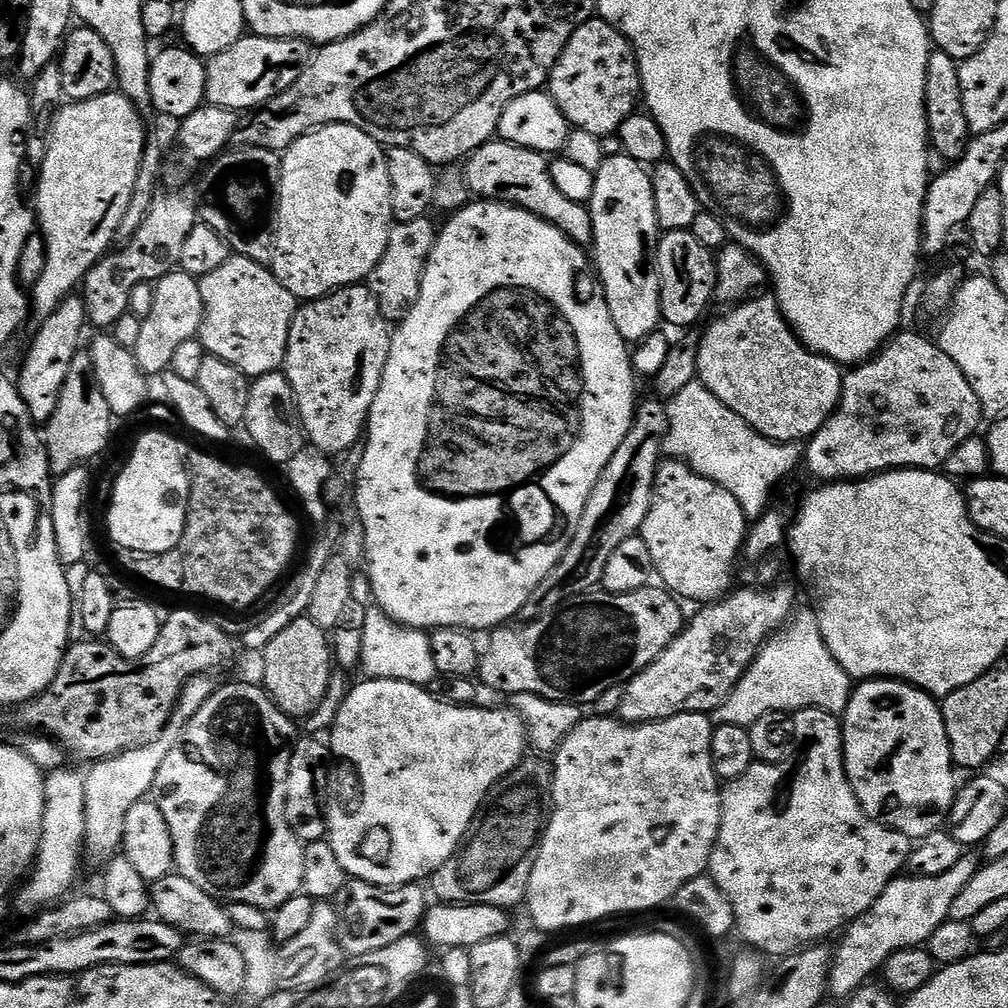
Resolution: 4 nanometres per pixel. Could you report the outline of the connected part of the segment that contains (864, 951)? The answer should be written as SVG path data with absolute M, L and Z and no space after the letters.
M968 850L958 858L958 866L946 870L946 874L938 874L938 878L922 878L911 874L901 875L891 880L882 890L878 902L866 910L866 914L856 917L843 929L839 937L840 945L834 948L832 966L828 970L828 992L833 997L851 997L857 988L864 987L873 979L872 976L881 971L890 958L903 948L918 948L927 945L930 934L947 922L950 905L958 894L962 894L966 882L974 878L974 874L982 866L979 851Z

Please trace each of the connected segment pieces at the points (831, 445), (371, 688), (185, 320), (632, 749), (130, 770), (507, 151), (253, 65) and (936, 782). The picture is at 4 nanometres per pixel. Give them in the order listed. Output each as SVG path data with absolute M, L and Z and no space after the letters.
M897 331L870 360L857 364L844 376L840 404L835 413L806 444L803 463L820 482L839 482L845 478L863 478L898 468L943 469L946 458L977 435L982 409L974 386L954 366L954 358L940 348L935 339L927 340L916 332Z
M361 679L361 684L354 683L347 689L347 696L338 710L337 718L330 731L331 764L328 769L328 791L326 793L326 815L328 817L327 841L332 845L334 854L338 854L338 862L347 870L353 880L365 880L383 888L397 888L403 884L420 884L427 881L433 872L439 870L463 842L468 827L473 818L480 812L481 806L488 799L488 791L506 774L510 774L526 759L530 741L528 732L518 713L511 707L480 708L481 706L465 706L449 704L446 700L439 700L427 687L398 682L397 680Z
M177 270L155 281L154 306L150 306L150 314L142 318L142 331L138 333L138 346L134 350L138 366L144 371L145 377L159 377L169 371L178 346L182 346L182 342L197 339L203 321L204 303L197 277Z
M683 712L674 718L666 718L649 724L626 724L619 718L610 716L589 715L581 719L574 730L555 749L552 764L552 795L550 797L551 812L548 827L540 840L540 848L536 852L534 870L530 870L526 909L532 920L544 932L560 932L563 928L580 928L583 924L592 924L595 920L604 920L607 916L620 916L623 912L648 912L651 908L660 908L671 901L694 878L705 875L709 871L708 863L712 857L712 848L716 845L720 829L721 781L716 779L716 771L712 765L710 742L712 741L713 723L705 713Z
M205 674L190 678L184 683L180 697L176 700L176 709L172 711L168 724L157 739L120 752L117 756L97 760L89 767L92 769L84 776L86 830L84 831L83 851L86 853L86 860L90 863L107 866L113 856L121 851L126 830L126 814L130 814L130 806L134 806L134 802L145 799L151 793L154 778L166 754L170 754L174 742L178 742L190 718L194 718L194 714L198 714L198 710L202 710L202 706L206 706L206 702L211 698L214 691L212 679L211 675Z
M493 138L474 150L463 161L462 179L464 187L473 197L495 200L498 204L513 204L515 208L526 210L562 230L572 241L581 246L592 243L592 216L587 204L570 202L566 194L561 194L550 178L550 160L545 153L535 152L499 138Z
M245 34L238 42L234 42L234 46L230 46L230 50L222 50L222 54L207 61L207 103L219 108L228 108L237 114L255 110L278 95L283 88L294 86L294 82L298 82L298 74L306 70L313 55L313 45L306 40L275 40Z
M877 678L857 683L853 687L848 708L842 717L844 765L862 810L866 810L871 820L906 834L913 842L919 842L926 834L941 831L945 827L958 791L958 772L952 763L946 722L940 710L937 697L929 696L913 684Z

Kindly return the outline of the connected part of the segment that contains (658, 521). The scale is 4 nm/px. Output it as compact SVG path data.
M668 458L661 463L656 469L656 481L652 487L652 505L644 519L644 525L641 526L638 535L646 542L646 550L650 550L650 558L652 559L652 567L655 575L658 577L659 583L667 588L673 596L681 601L687 600L704 600L700 602L715 602L724 599L729 592L733 591L732 575L736 572L736 559L741 559L744 550L744 537L748 534L750 521L745 516L742 506L738 506L738 498L734 498L734 494L730 494L726 490L722 490L722 486L715 484L713 480L707 480L706 477L697 474L693 468L689 468L687 464L675 459Z

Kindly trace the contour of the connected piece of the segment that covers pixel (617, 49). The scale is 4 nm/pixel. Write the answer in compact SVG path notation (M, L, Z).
M599 18L588 20L574 30L570 42L562 50L554 70L548 75L546 91L573 129L601 138L617 135L622 124L637 111L636 103L639 105L642 100L640 71L631 42L613 24Z

